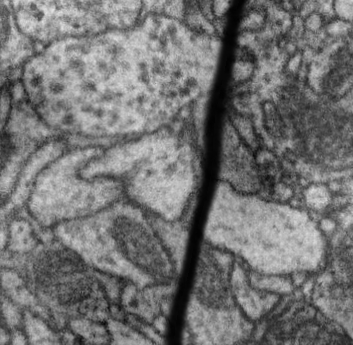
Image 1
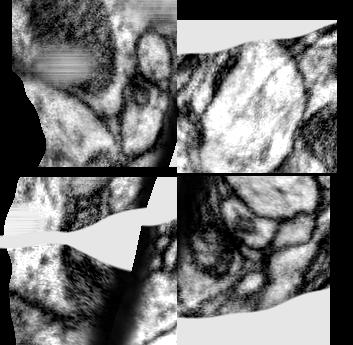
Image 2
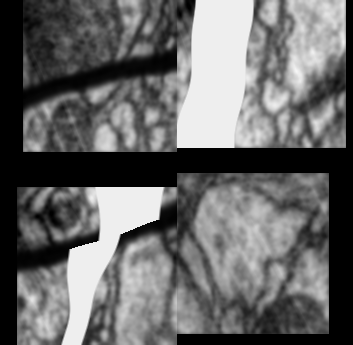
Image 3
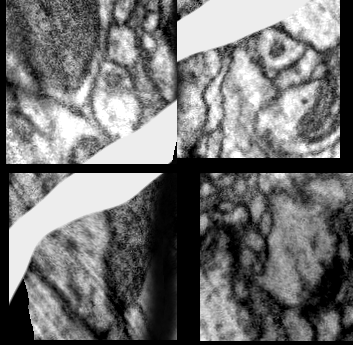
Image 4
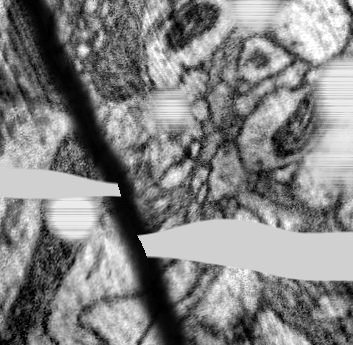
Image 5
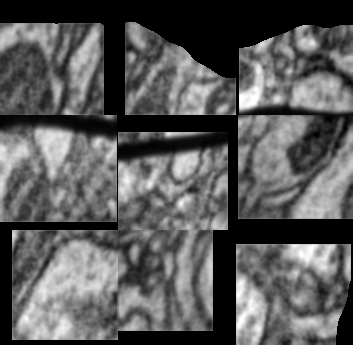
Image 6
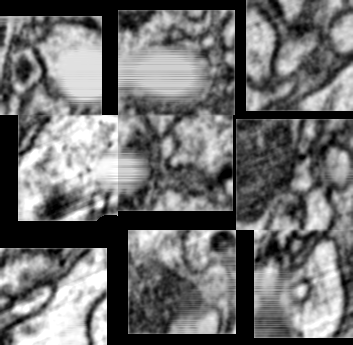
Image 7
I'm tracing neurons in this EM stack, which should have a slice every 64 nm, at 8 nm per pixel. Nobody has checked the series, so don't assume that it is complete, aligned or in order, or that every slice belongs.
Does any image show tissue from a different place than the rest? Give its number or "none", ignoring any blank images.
1

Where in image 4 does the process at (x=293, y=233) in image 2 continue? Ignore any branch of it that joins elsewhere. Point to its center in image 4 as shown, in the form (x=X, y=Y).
(x=306, y=66)

